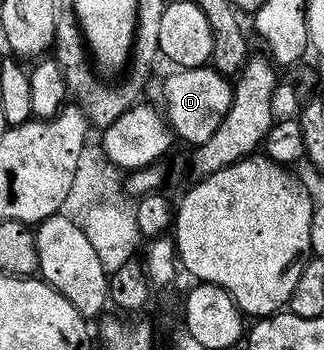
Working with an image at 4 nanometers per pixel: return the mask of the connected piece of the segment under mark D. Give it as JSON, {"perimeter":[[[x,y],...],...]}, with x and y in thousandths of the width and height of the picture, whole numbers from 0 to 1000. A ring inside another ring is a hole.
{"perimeter":[[[645,186],[633,189],[577,189],[534,203],[500,234],[500,291],[497,311],[506,317],[506,334],[534,380],[552,397],[586,406],[590,420],[605,420],[691,343],[704,309],[722,283],[716,234],[694,211],[676,211],[670,200]]]}

